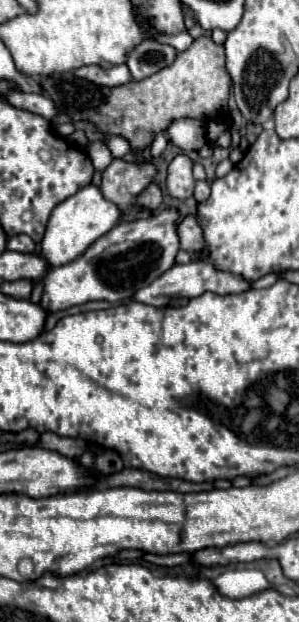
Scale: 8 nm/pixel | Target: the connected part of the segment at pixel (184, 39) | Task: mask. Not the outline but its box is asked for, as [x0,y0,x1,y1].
[157,31,193,51]

